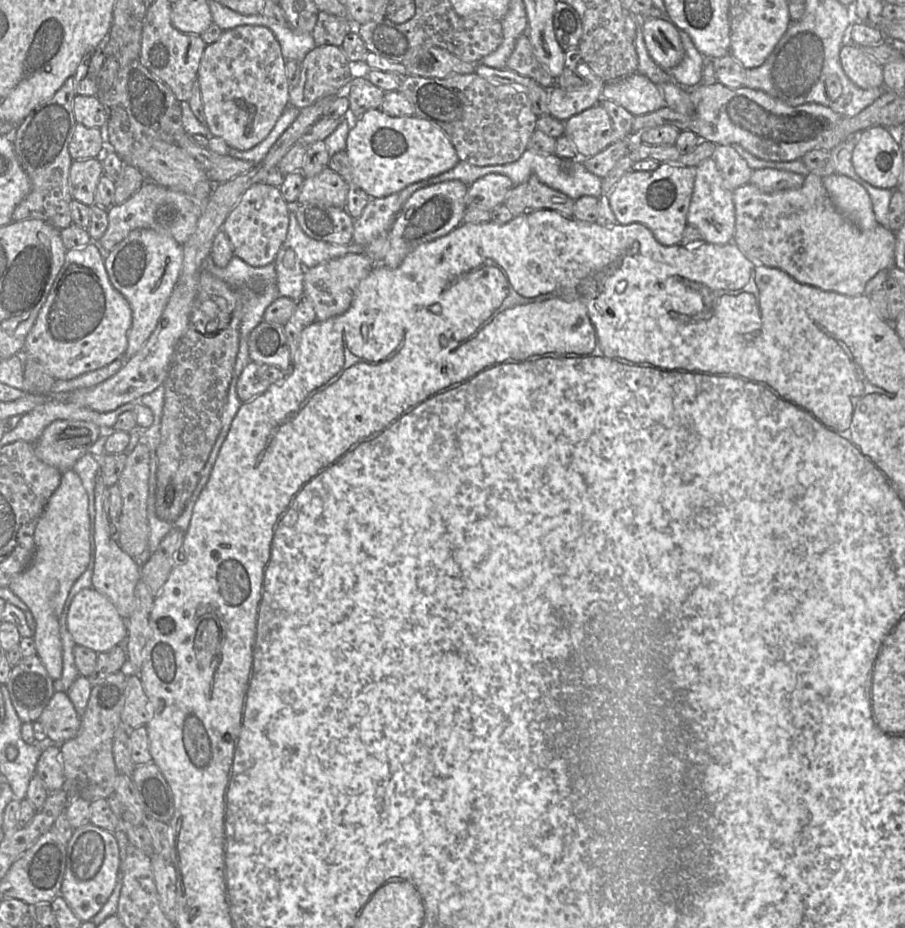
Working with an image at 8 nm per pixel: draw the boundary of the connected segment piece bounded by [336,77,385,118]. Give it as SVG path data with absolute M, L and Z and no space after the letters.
M355 77L339 91L336 97L347 97L350 110L357 118L360 118L368 110L380 108L384 95L385 91L372 84L368 79Z

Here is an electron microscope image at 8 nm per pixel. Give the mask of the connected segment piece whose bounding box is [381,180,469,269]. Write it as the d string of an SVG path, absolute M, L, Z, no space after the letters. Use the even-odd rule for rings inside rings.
M460 180L436 183L416 190L401 206L395 216L388 236L388 248L381 266L398 268L417 247L443 237L463 223L468 187Z

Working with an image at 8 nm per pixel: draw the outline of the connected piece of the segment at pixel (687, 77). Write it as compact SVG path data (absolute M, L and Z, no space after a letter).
M679 30L684 48L682 61L675 67L666 70L680 86L692 89L702 83L702 70L706 58L697 50L691 37Z

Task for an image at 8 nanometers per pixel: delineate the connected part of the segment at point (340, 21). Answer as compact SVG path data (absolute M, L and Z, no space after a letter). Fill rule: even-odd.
M320 12L312 36L317 47L341 46L345 36L350 32L357 34L360 26L350 19Z

